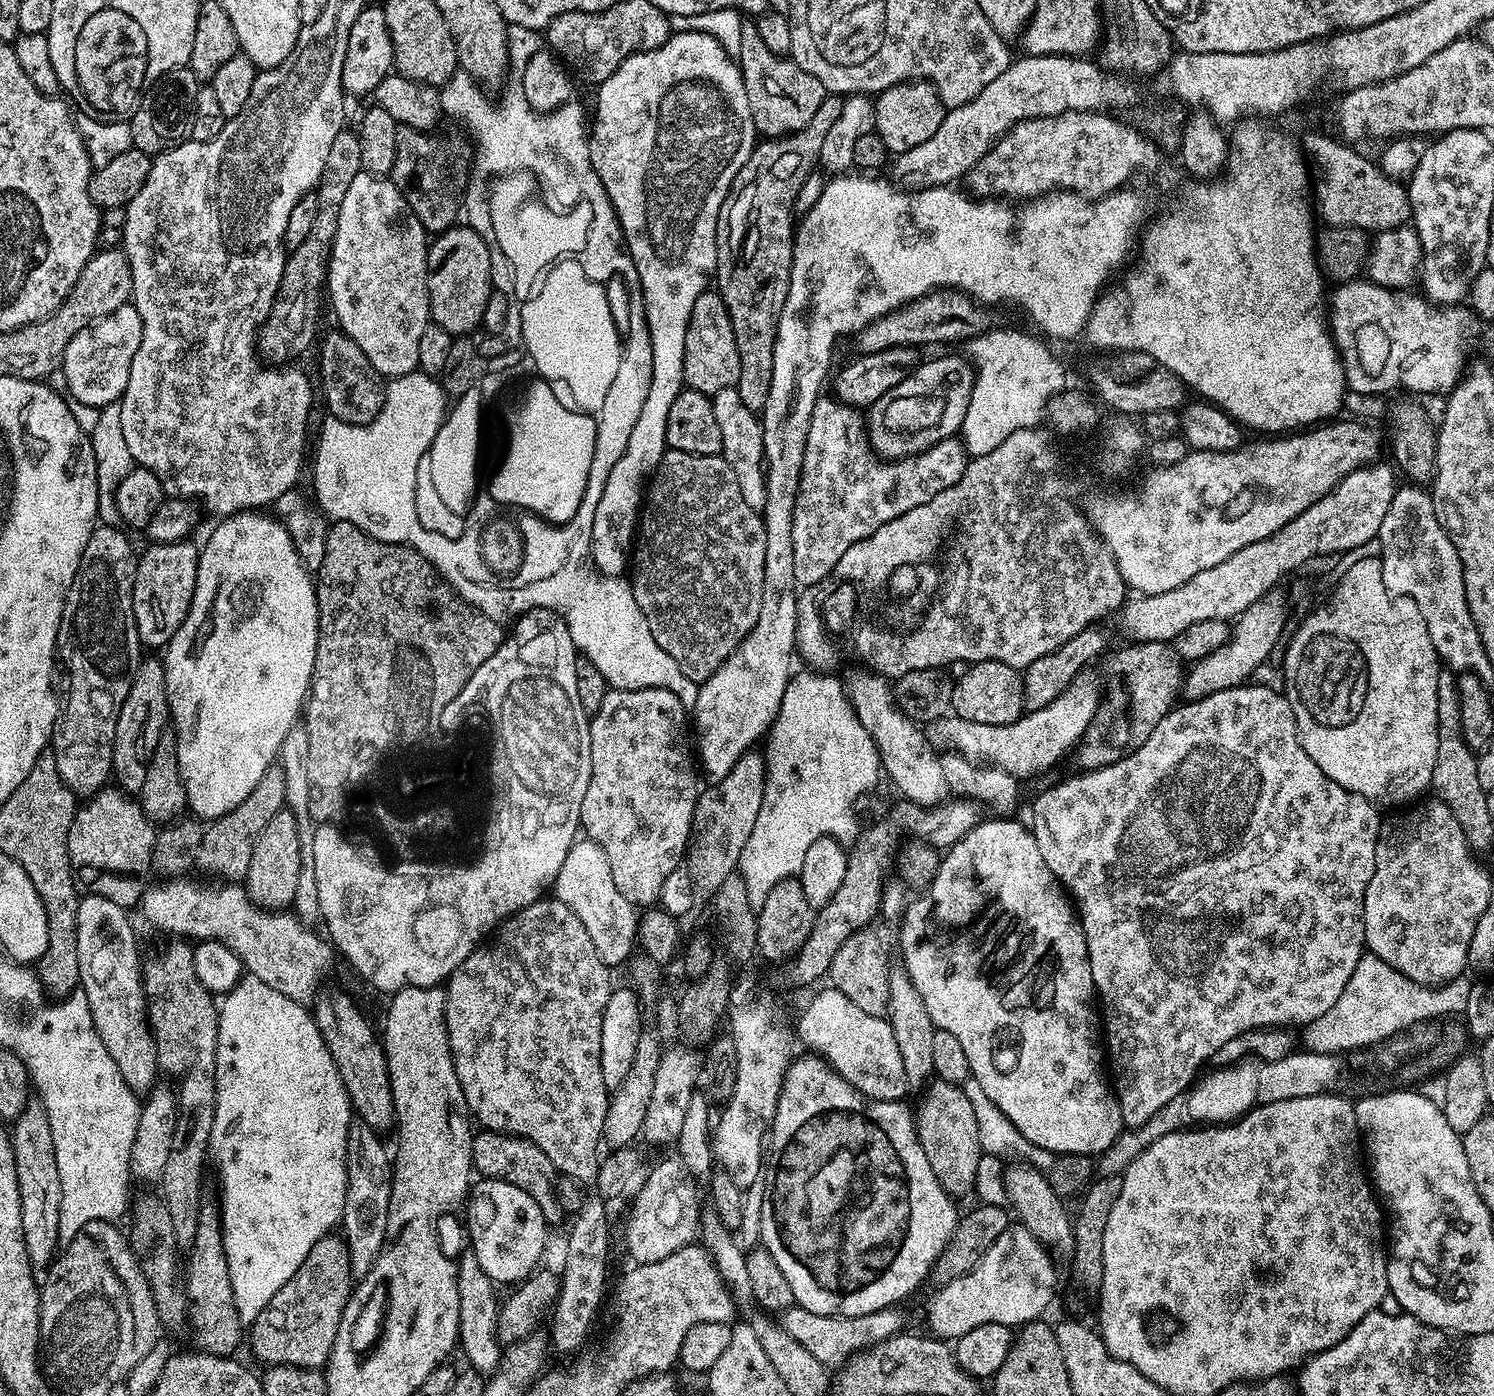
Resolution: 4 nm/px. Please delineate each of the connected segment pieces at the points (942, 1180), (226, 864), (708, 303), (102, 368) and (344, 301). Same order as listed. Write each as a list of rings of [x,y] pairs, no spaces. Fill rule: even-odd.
[[[936,1080],[925,1092],[928,1093],[915,1117],[920,1145],[938,1182],[948,1191],[949,1196],[959,1198],[975,1186],[976,1175],[980,1172],[982,1149],[978,1118],[974,1118],[974,1106],[970,1106],[970,1098],[966,1098],[963,1087]]]
[[[273,766],[262,774],[262,782],[250,790],[246,802],[242,806],[234,806],[230,814],[211,821],[204,828],[204,837],[198,846],[195,867],[201,868],[208,876],[217,876],[220,882],[240,882],[247,877],[250,870],[250,858],[254,855],[254,846],[258,842],[258,834],[266,830],[266,822],[274,818],[285,807],[284,795],[288,792],[288,784],[284,781],[284,772],[280,766]]]
[[[706,290],[694,302],[686,330],[684,383],[695,392],[711,398],[717,396],[722,390],[734,388],[739,373],[738,342],[736,331],[730,322],[730,314],[719,291]]]
[[[129,302],[73,332],[60,366],[69,397],[99,408],[117,403],[129,382],[130,365],[141,345],[143,325],[140,312]]]
[[[360,171],[350,182],[346,198],[336,210],[336,233],[332,255],[328,257],[327,299],[332,299],[339,331],[356,343],[358,350],[370,358],[370,366],[381,377],[405,376],[419,369],[418,345],[430,323],[432,311],[428,301],[429,237],[422,222],[410,210],[398,186],[384,174]]]

